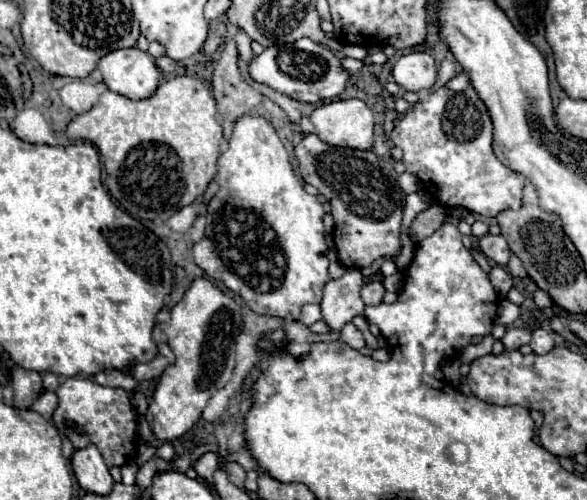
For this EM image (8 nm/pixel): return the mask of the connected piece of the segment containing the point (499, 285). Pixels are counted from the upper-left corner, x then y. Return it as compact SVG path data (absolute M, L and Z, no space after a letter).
M494 266L488 276L490 276L490 282L496 286L496 292L500 294L500 298L504 298L508 294L508 290L514 286L512 276L504 268L500 268L500 266Z

